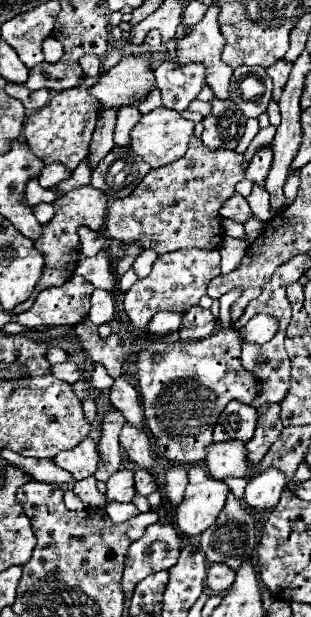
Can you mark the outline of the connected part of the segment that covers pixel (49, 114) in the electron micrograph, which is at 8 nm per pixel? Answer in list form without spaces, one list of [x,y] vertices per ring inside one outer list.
[[[87,54],[79,62],[83,68],[83,74],[87,76],[85,82],[81,82],[75,88],[59,92],[47,106],[33,112],[25,122],[25,140],[29,142],[31,152],[35,152],[35,156],[39,156],[43,162],[61,162],[69,170],[73,170],[87,156],[89,142],[91,142],[99,108],[101,108],[99,100],[87,94],[87,88],[95,84],[97,76],[101,74],[101,60],[99,56]]]

